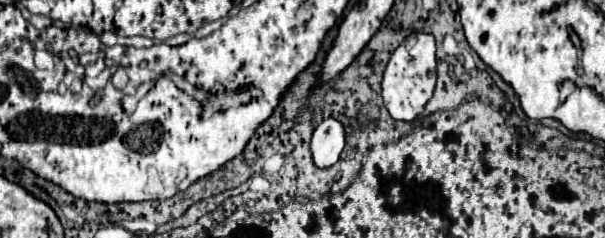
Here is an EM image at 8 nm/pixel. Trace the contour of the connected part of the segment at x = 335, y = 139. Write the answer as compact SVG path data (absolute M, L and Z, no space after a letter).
M326 117L312 133L310 151L318 167L330 167L340 159L344 149L344 127L338 119Z

